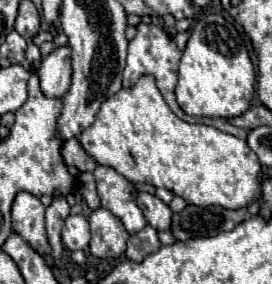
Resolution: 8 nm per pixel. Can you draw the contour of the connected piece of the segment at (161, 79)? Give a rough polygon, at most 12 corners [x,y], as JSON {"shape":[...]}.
{"shape":[[154,24],[136,26],[128,44],[124,88],[140,76],[156,80],[178,118],[246,140],[222,118],[182,112],[174,96],[182,52]]}

